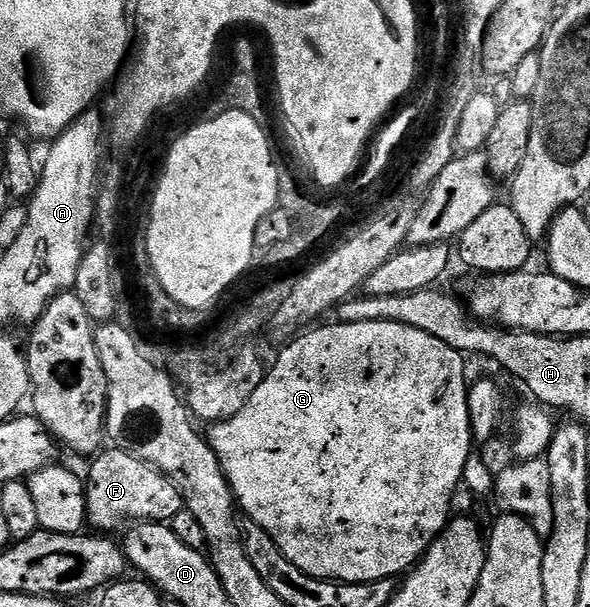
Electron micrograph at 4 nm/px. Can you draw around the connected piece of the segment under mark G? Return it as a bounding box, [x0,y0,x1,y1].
[208,321,475,585]

